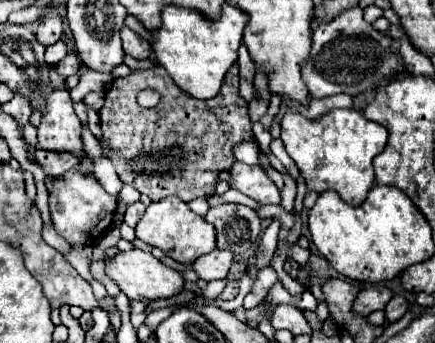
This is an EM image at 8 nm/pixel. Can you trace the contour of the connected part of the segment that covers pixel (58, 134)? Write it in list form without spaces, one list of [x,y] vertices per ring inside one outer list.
[[[56,89],[48,97],[48,113],[38,127],[38,147],[58,153],[70,151],[78,159],[86,157],[82,147],[82,125],[66,89]]]

